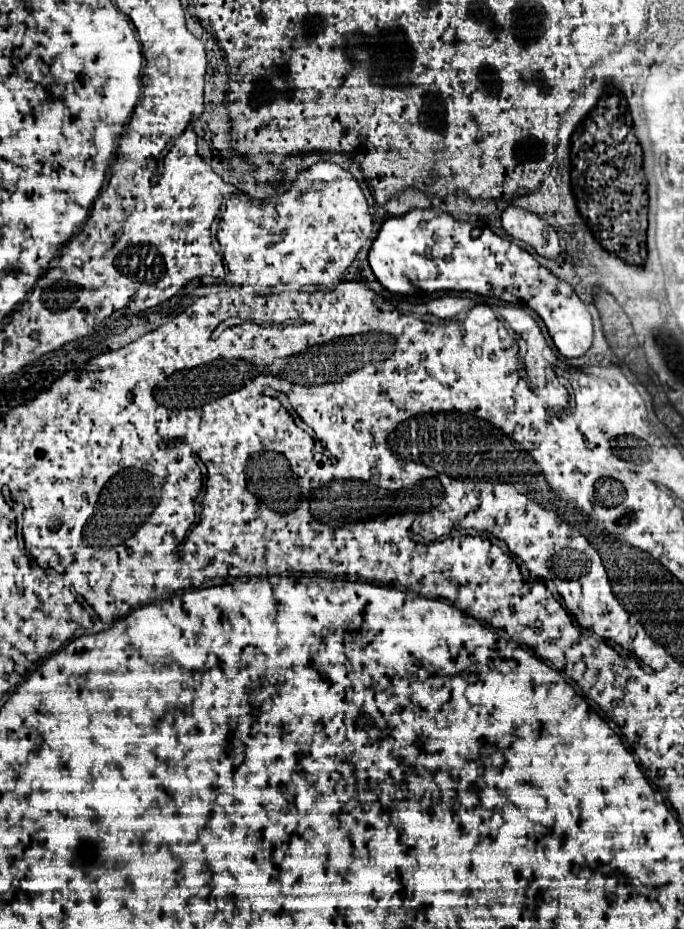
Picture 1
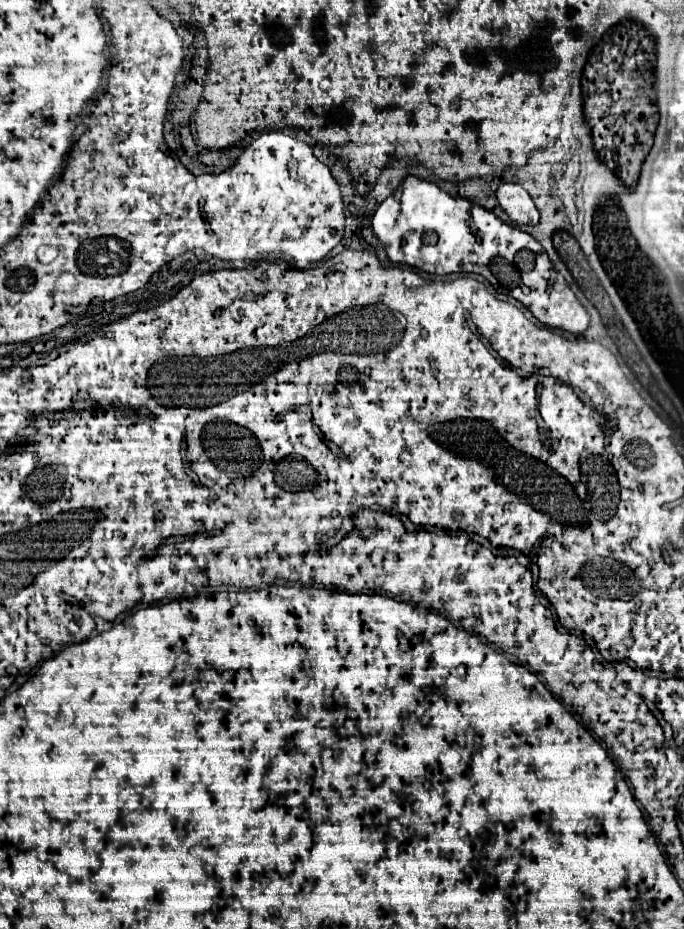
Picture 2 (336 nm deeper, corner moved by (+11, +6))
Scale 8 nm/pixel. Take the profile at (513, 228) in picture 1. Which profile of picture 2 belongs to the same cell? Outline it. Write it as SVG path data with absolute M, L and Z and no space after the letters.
M502 184L496 190L496 196L502 210L514 224L524 224L524 226L538 224L538 210L530 194L520 184Z

